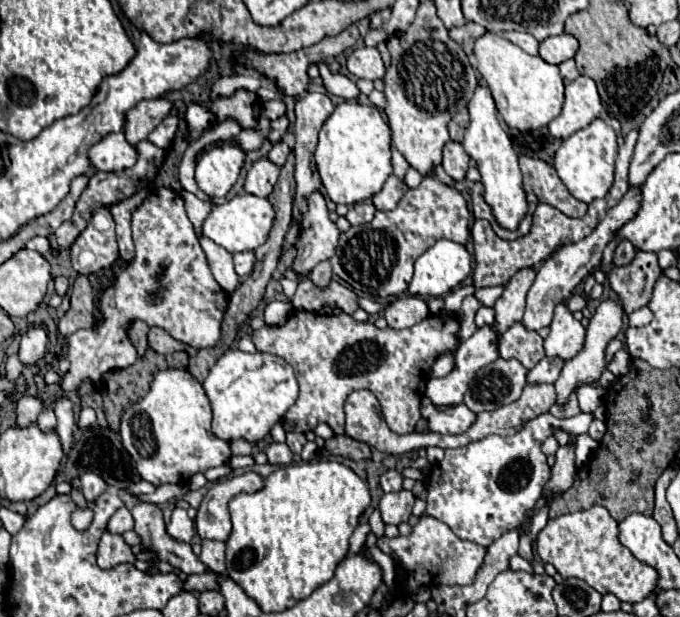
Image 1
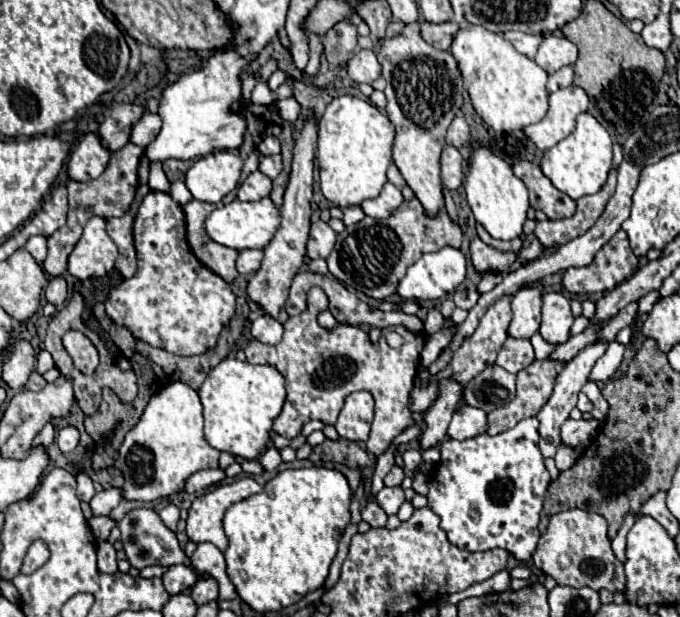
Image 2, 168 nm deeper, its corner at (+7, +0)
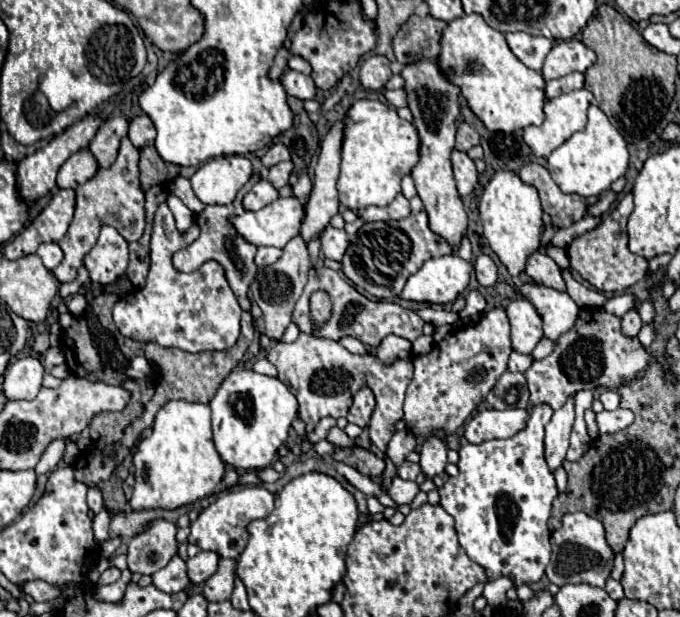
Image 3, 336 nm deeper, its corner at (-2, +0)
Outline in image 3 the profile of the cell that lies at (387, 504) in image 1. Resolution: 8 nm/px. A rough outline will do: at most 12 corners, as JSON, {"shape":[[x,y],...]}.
{"shape":[[392,479],[388,495],[396,505],[410,505],[418,491],[414,481]]}

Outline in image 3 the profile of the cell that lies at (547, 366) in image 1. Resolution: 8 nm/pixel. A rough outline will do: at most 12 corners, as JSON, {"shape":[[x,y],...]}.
{"shape":[[630,309],[622,317],[622,335],[636,337],[640,331],[640,315]]}

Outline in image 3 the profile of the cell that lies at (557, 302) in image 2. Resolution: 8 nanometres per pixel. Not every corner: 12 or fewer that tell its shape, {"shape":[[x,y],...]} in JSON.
{"shape":[[518,291],[540,311],[548,339],[568,333],[582,313],[566,291]]}

